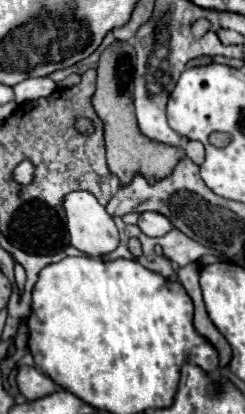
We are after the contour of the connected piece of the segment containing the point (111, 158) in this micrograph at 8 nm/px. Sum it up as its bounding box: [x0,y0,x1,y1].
[92,48,184,184]

